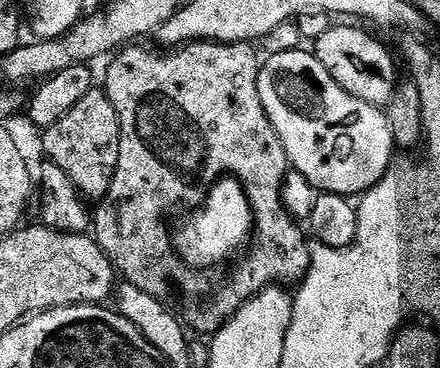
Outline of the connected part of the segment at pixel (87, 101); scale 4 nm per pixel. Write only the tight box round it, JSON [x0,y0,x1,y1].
[43,87,121,203]

